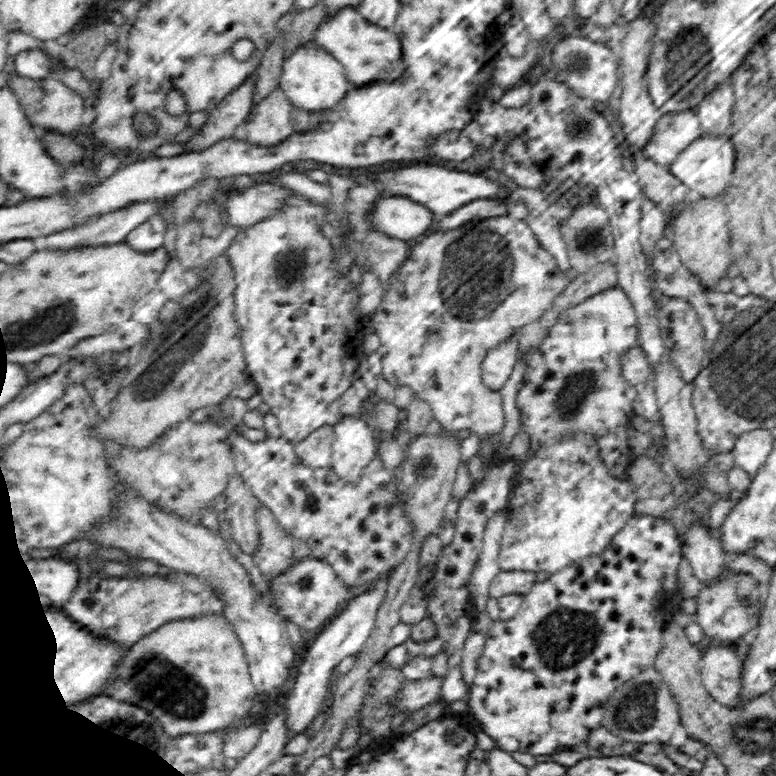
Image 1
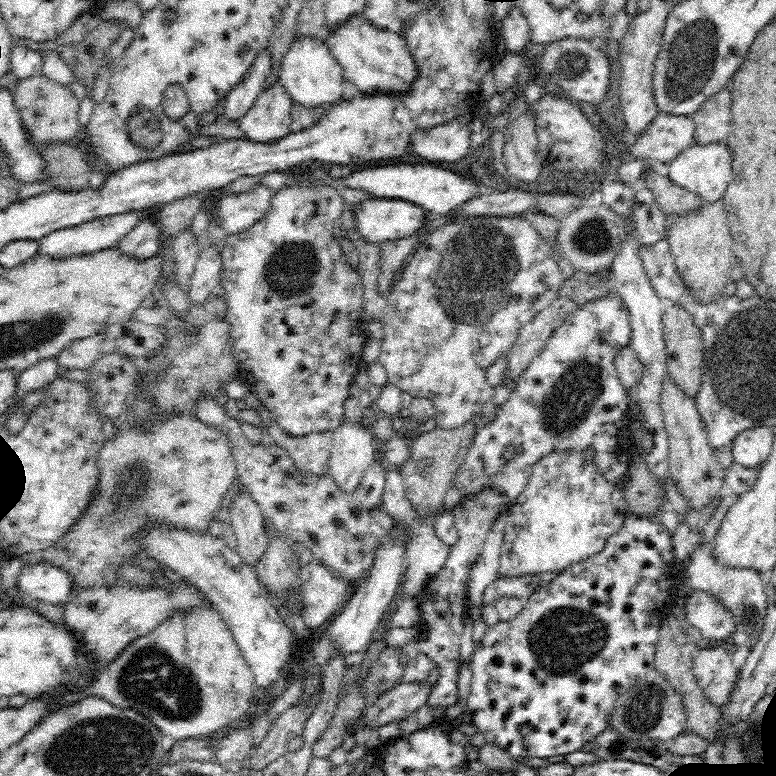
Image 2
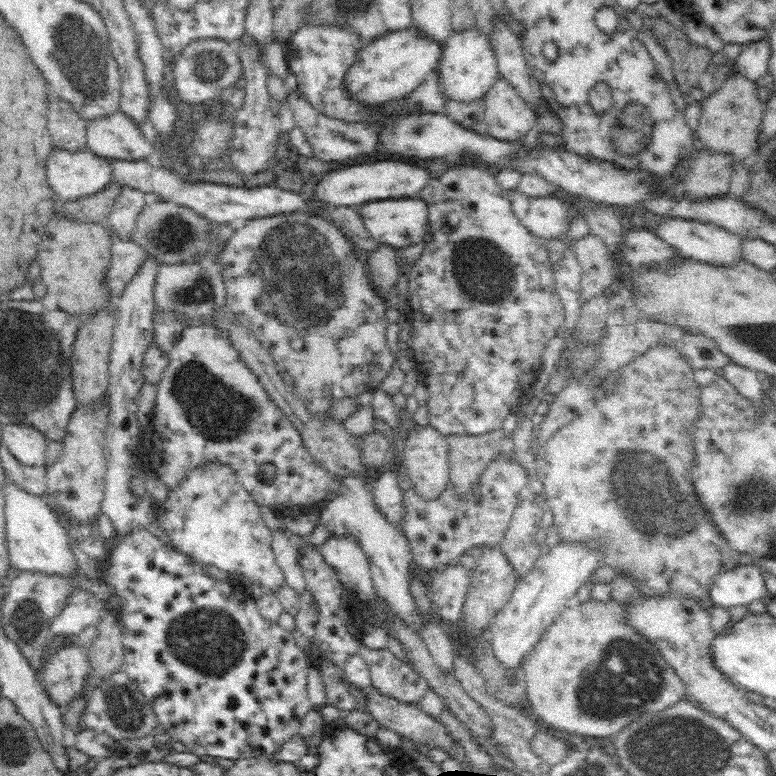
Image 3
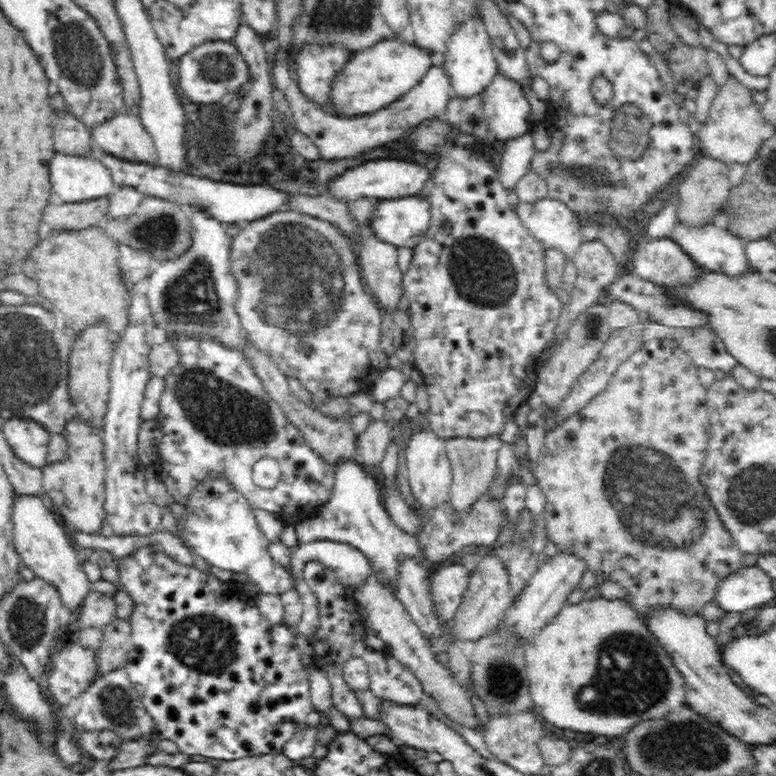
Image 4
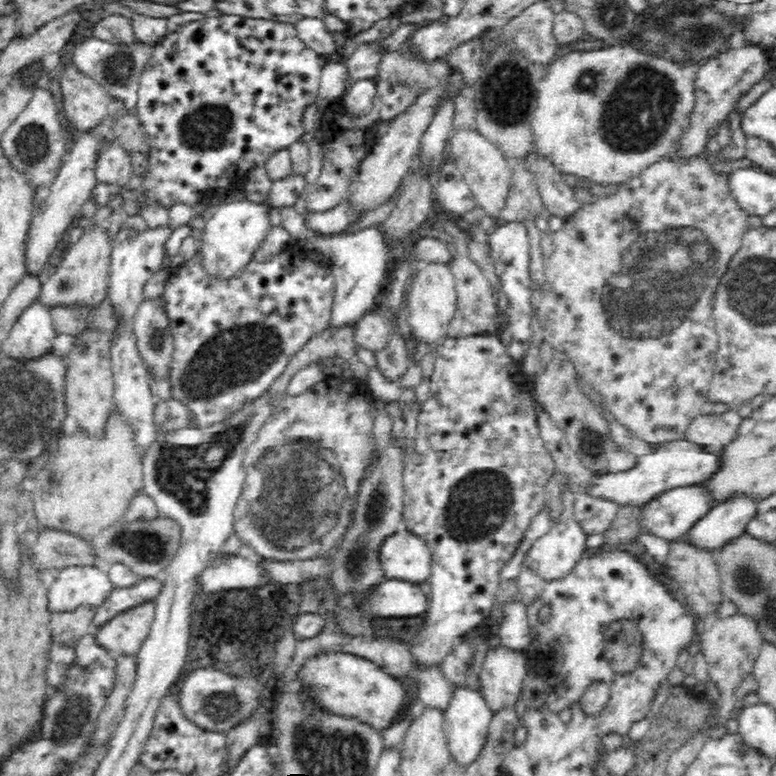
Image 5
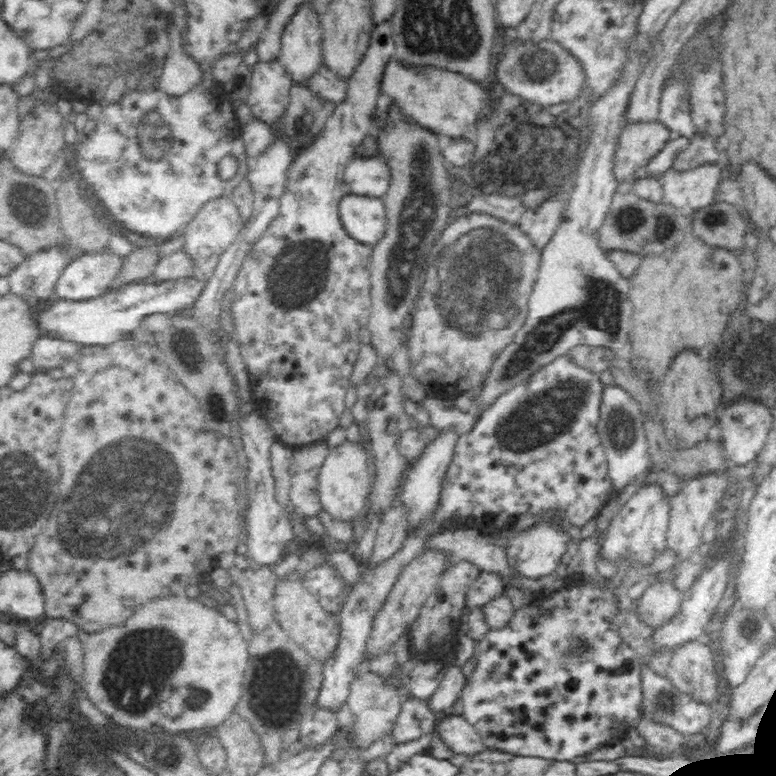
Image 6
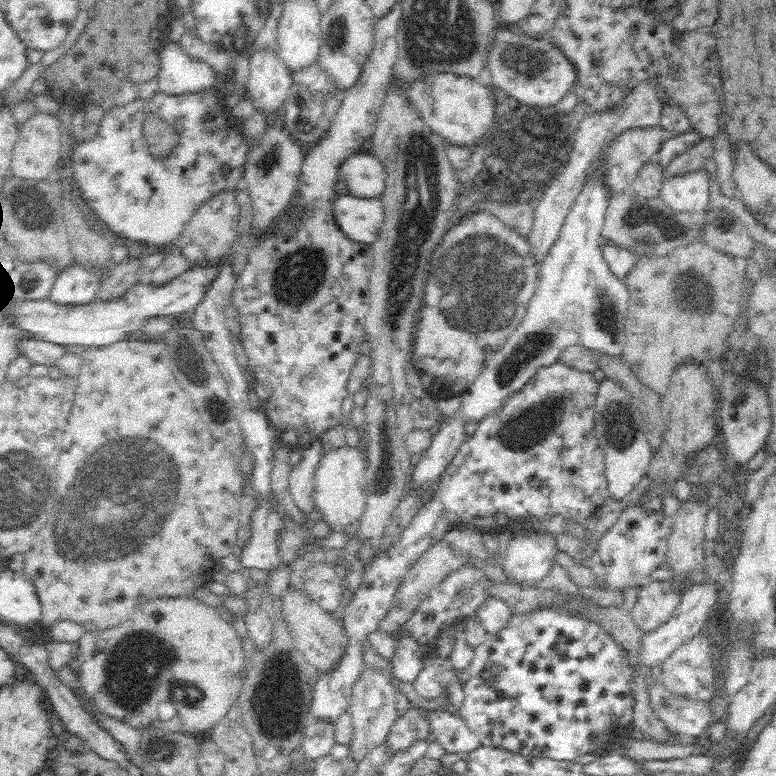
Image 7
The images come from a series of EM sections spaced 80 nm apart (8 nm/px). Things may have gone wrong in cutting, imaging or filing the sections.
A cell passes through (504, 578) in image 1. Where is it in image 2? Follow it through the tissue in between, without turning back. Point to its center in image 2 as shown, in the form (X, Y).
(523, 587)

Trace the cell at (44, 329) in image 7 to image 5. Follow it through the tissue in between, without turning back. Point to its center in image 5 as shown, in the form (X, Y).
(671, 464)

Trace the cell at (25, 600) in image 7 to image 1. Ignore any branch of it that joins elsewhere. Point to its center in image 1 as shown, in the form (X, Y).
(50, 577)

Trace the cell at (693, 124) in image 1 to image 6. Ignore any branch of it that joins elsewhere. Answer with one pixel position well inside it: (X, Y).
(639, 144)

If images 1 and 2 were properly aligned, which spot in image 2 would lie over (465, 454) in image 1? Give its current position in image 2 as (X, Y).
(465, 454)

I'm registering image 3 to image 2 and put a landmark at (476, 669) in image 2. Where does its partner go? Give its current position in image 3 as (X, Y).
(299, 669)

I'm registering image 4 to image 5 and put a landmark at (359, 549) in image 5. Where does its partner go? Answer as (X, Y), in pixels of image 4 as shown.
(361, 227)

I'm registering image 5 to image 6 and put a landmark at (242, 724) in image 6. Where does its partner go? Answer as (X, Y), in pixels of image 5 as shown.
(540, 55)

